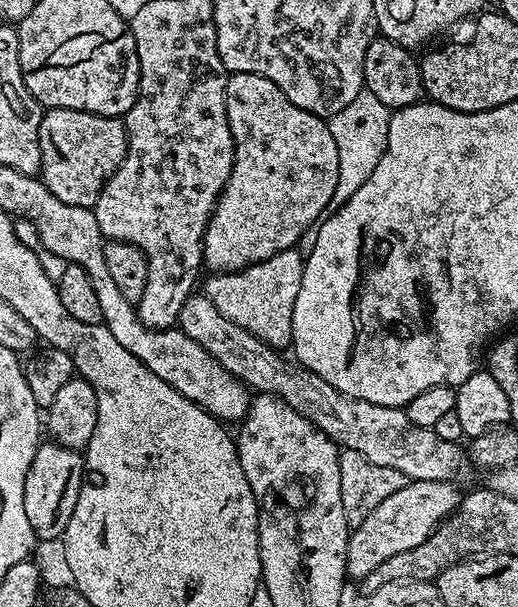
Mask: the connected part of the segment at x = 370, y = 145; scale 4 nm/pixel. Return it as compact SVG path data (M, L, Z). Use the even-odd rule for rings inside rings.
M366 88L355 95L355 99L351 99L351 103L343 107L343 111L335 111L335 115L328 118L331 139L335 139L335 148L339 151L339 183L335 183L334 206L345 205L347 199L351 199L351 195L355 195L355 191L359 191L359 187L363 187L363 183L371 179L371 171L379 167L379 159L383 159L383 151L387 151L387 131L392 118L393 113L387 103L383 103L376 95L371 95L371 91Z

